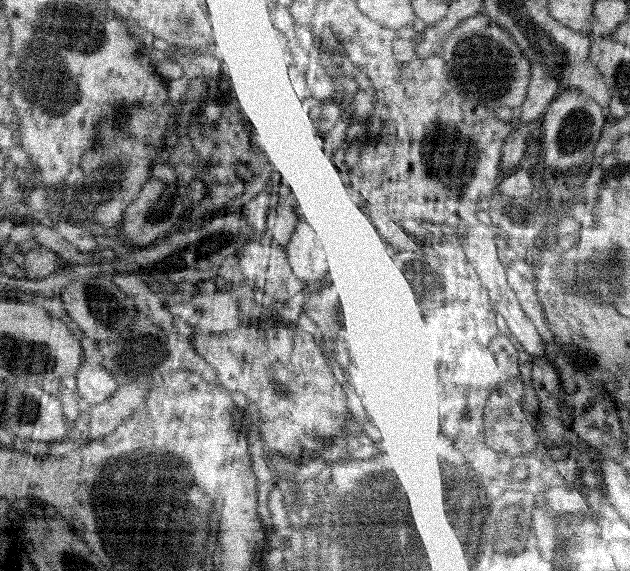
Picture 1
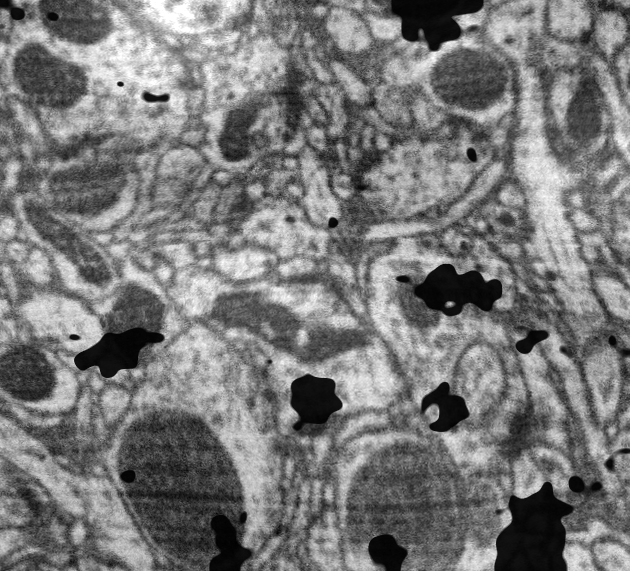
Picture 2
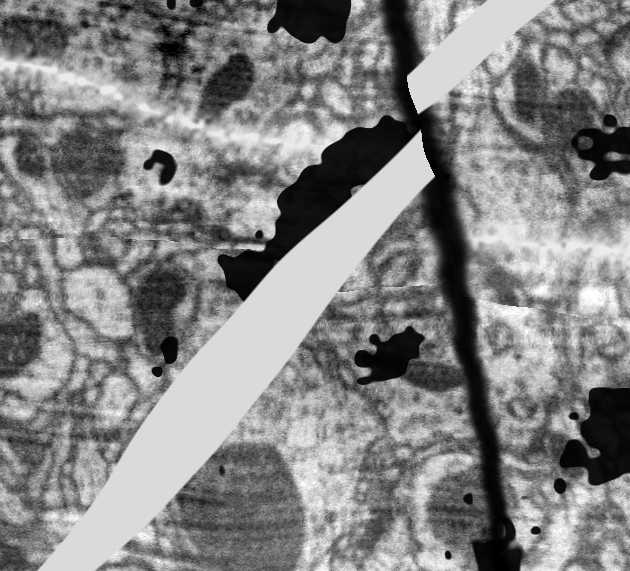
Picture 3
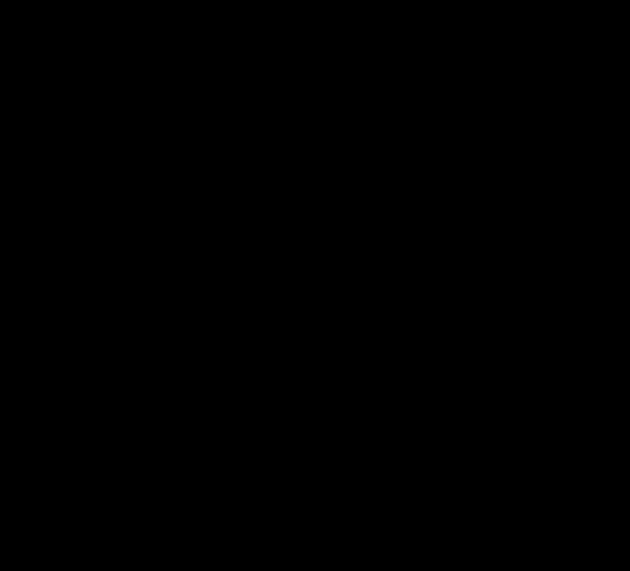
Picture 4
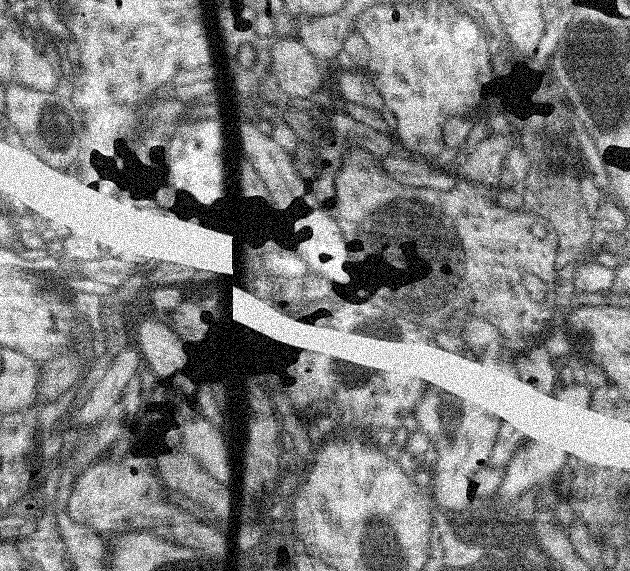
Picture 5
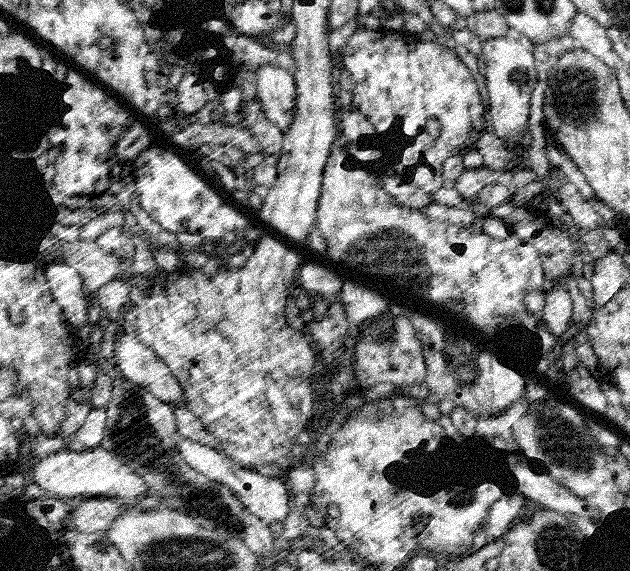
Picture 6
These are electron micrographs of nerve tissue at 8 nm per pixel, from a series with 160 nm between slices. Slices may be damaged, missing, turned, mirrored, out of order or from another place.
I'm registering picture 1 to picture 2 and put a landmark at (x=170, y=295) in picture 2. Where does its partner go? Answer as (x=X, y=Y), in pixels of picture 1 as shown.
(x=170, y=320)

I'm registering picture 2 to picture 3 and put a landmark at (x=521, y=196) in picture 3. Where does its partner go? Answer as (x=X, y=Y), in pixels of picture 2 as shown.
(x=555, y=179)

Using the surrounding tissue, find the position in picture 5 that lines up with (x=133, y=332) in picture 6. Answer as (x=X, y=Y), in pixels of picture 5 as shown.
(x=173, y=329)

